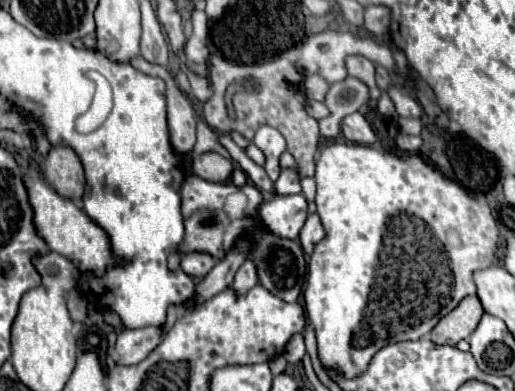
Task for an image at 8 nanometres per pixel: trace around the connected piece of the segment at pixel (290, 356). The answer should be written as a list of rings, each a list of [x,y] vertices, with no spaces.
[[[300,333],[293,335],[287,345],[288,346],[285,347],[283,352],[287,362],[290,364],[296,364],[302,361],[306,353],[303,335]]]

